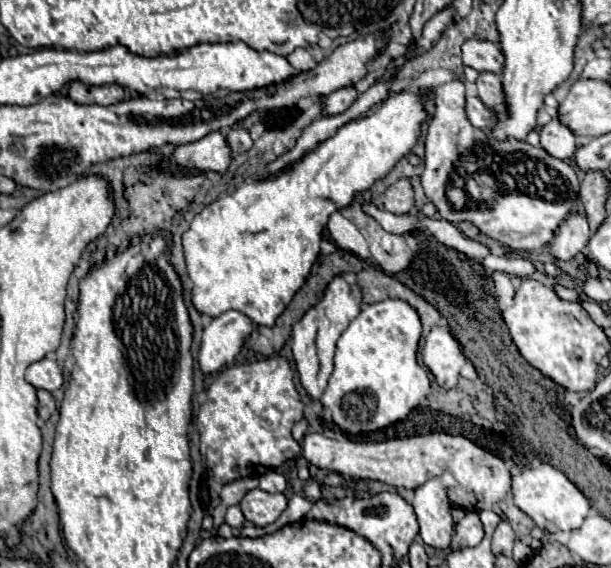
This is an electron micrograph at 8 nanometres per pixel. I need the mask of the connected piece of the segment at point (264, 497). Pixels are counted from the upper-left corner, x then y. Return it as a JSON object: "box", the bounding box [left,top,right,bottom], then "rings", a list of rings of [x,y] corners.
{"box":[240,489,288,527],"rings":[[[252,489],[240,503],[244,517],[258,527],[266,527],[274,523],[286,507],[288,507],[288,499],[284,493],[272,495],[262,489]]]}

